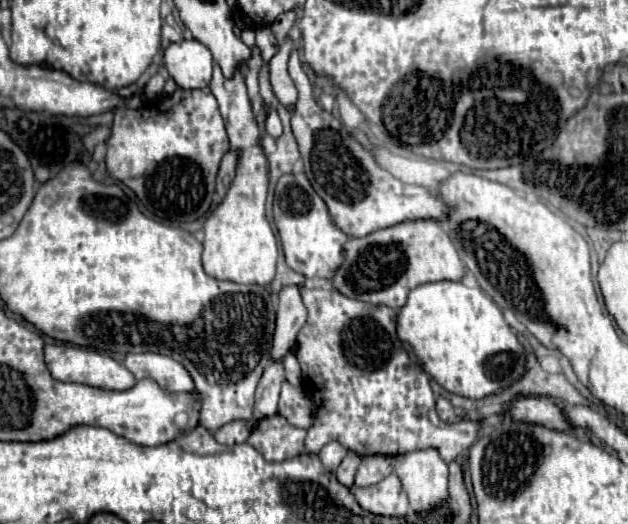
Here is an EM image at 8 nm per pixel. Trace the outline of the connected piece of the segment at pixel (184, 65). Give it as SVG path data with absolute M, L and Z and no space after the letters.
M197 40L169 44L163 52L163 64L181 88L205 88L211 82L213 58L209 48Z

